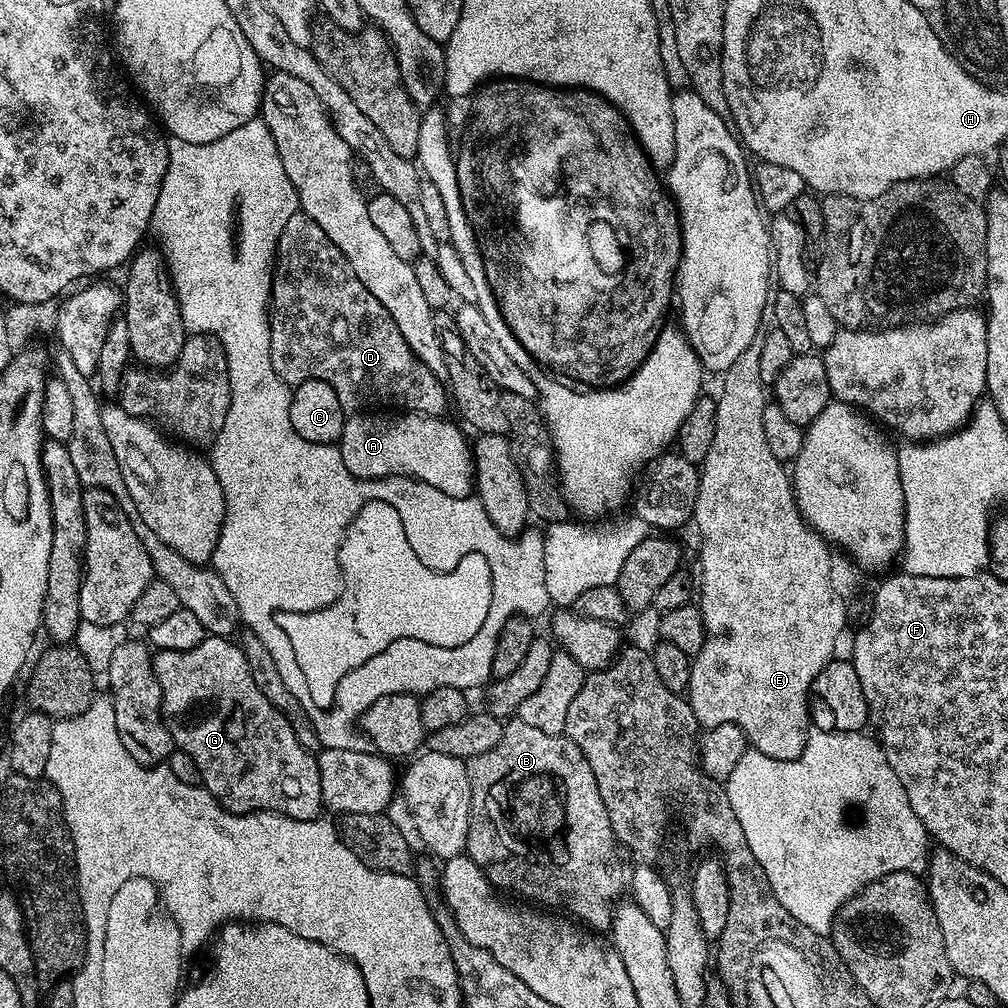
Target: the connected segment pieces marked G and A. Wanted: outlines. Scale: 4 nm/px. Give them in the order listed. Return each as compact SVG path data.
M208 634L205 635L202 643L194 646L194 650L189 652L166 650L165 652L157 651L153 655L154 674L158 678L158 686L162 690L162 710L160 712L164 715L164 724L172 735L173 745L193 758L200 771L200 784L227 812L241 814L245 812L274 812L277 816L289 816L295 820L317 819L322 812L322 782L318 774L316 756L306 751L302 746L302 742L298 742L298 738L294 738L294 730L290 726L288 719L271 704L266 698L266 694L262 694L262 690L258 690L248 665L248 659L244 657L243 647L239 643L231 644L232 642L229 637Z
M416 412L396 415L352 414L344 421L338 447L346 470L359 480L385 480L387 476L408 476L412 480L421 480L442 490L442 494L470 496L473 495L476 482L472 446L469 437L464 437L465 429L459 423L456 424L451 424L448 418L419 416Z

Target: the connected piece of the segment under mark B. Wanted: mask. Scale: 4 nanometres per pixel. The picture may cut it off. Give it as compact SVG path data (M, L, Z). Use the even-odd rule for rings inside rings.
M512 718L505 723L498 746L478 754L467 765L472 813L466 855L481 868L492 887L517 892L528 902L537 900L561 908L589 929L611 929L620 891L626 888L626 868L624 872L616 853L618 841L610 826L610 814L606 814L606 802L598 794L594 770L590 770L590 762L586 762L576 743L565 735L546 734Z

